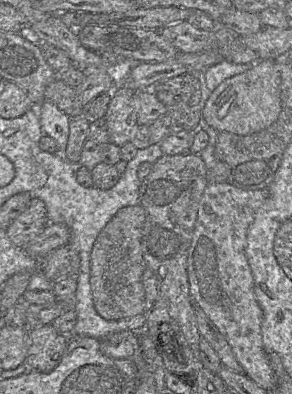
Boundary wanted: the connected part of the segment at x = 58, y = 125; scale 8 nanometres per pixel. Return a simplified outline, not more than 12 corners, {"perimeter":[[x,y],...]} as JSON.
{"perimeter":[[48,100],[38,106],[43,135],[63,155],[71,118]]}

